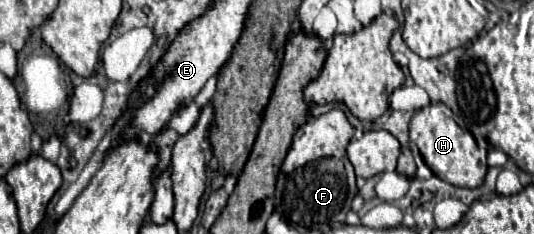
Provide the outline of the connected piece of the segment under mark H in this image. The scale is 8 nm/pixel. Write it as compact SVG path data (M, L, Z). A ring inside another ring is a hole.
M431 103L423 109L419 109L413 119L411 119L411 125L409 125L409 135L411 135L411 141L419 147L425 163L429 165L429 169L443 181L451 183L451 185L457 185L457 187L479 187L485 179L485 173L487 173L487 161L485 161L485 153L477 147L475 136L469 133L466 128L461 128L455 119L453 119L453 113L447 105L443 103Z

